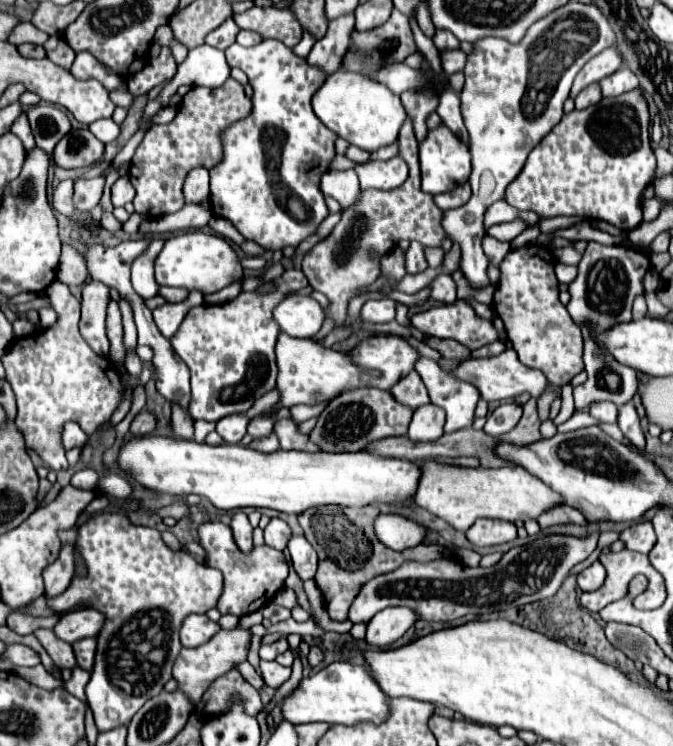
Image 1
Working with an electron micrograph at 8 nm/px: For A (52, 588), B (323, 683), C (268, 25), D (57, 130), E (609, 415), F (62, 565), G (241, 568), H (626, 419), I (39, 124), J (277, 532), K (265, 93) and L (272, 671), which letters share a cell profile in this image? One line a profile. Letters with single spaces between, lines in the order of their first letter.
A F
B
C
D I
E
G
H
J
K
L

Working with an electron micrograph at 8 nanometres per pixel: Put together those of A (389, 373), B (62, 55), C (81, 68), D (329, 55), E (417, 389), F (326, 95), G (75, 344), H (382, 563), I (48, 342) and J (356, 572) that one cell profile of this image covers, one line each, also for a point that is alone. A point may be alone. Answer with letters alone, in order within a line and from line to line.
A
B
C
D
E
F
G I
H J

